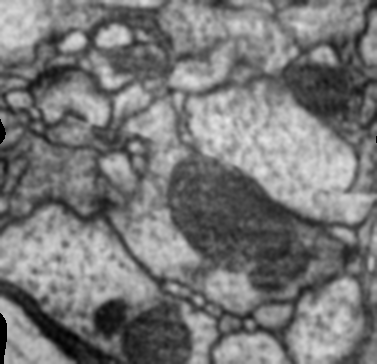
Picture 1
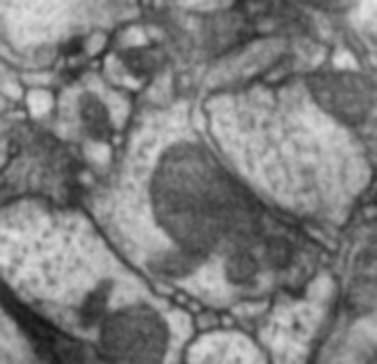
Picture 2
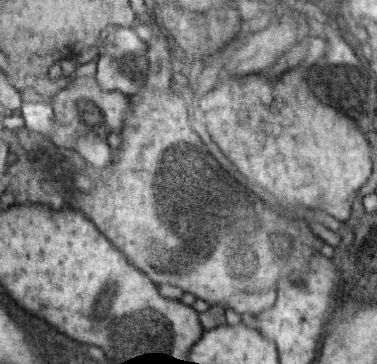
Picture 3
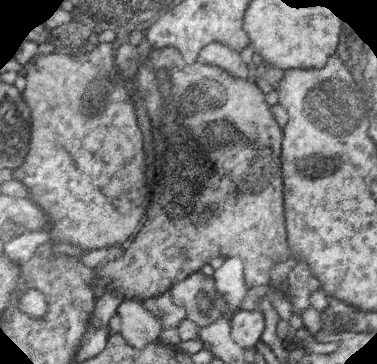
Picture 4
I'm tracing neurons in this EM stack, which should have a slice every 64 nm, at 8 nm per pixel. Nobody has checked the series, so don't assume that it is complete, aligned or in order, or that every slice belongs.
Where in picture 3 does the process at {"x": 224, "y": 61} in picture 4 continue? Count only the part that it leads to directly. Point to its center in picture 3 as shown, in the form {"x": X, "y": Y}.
{"x": 249, "y": 303}

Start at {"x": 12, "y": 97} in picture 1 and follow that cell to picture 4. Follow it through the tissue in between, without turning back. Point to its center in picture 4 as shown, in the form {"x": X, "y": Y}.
{"x": 246, "y": 326}

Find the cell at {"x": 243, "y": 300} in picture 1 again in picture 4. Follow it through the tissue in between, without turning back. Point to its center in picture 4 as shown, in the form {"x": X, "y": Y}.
{"x": 217, "y": 151}

